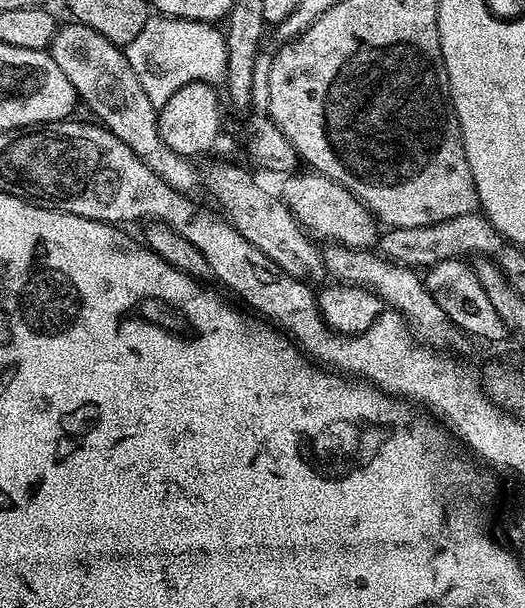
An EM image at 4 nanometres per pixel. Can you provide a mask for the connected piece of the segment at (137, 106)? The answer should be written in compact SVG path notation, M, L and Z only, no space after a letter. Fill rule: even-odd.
M77 22L69 23L63 23L55 32L48 51L56 66L68 74L68 82L72 82L78 92L79 101L98 115L95 116L97 123L116 134L116 138L127 144L155 174L164 178L168 186L177 192L193 193L193 188L200 184L199 169L193 168L187 157L175 154L164 138L160 138L158 109L148 102L148 94L144 94L144 86L140 86L140 78L136 78L136 70L132 70L125 51L96 34L96 30Z

